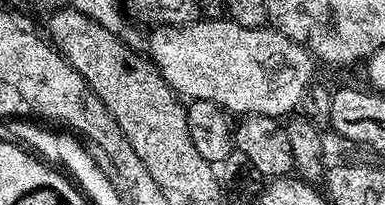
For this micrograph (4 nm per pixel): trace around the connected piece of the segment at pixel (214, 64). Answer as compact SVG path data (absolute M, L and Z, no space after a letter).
M201 20L191 22L189 26L157 26L151 32L153 34L148 38L148 50L152 53L150 61L170 89L184 100L210 100L232 116L261 114L267 118L283 119L301 105L316 78L318 66L312 55L297 42L291 42L287 36L271 28L255 30L242 28L242 24L230 20Z

